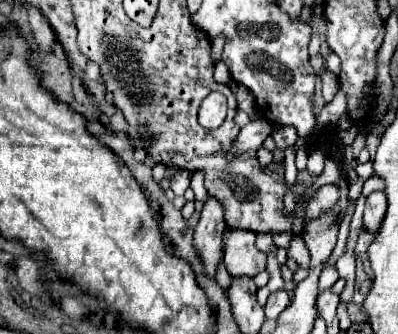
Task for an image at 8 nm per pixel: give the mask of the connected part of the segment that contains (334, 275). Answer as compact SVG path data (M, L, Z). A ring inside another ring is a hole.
M334 265L326 267L326 269L322 271L322 275L320 275L320 291L324 291L326 287L332 287L338 279L340 279L340 275L338 275L336 267L334 267Z

